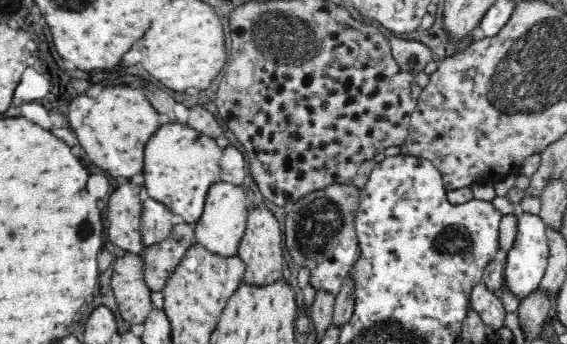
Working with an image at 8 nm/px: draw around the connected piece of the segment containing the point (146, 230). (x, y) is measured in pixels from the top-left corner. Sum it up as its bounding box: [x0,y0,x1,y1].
[140,197,175,247]

